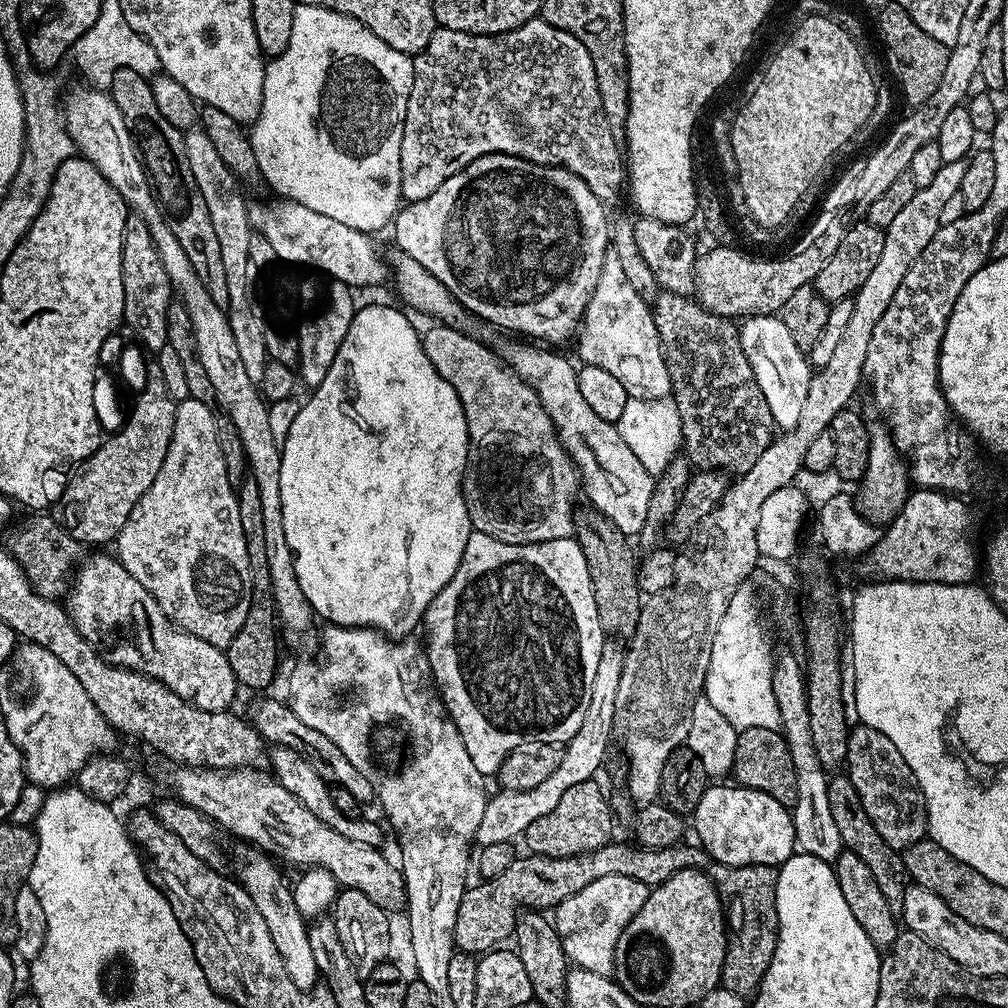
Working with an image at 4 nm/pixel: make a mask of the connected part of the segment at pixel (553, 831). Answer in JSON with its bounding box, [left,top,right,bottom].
[522,779,612,858]

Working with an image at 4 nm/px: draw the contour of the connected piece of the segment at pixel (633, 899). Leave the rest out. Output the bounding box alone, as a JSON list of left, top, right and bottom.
[556,876,649,977]

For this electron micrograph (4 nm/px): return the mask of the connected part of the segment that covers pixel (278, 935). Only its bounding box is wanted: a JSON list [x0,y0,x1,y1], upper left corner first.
[230,842,321,992]

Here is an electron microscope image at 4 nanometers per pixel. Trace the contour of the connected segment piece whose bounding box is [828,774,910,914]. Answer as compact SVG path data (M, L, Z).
M836 774L829 779L828 793L830 794L830 811L834 822L838 822L838 834L842 834L842 842L847 851L858 854L867 868L874 873L878 886L882 886L882 894L886 894L886 902L890 902L890 910L897 914L902 910L904 892L909 886L908 872L904 868L903 855L897 849L886 846L882 834L874 827L874 822L862 807L862 798L858 798L858 790L854 790L854 782L846 774Z

